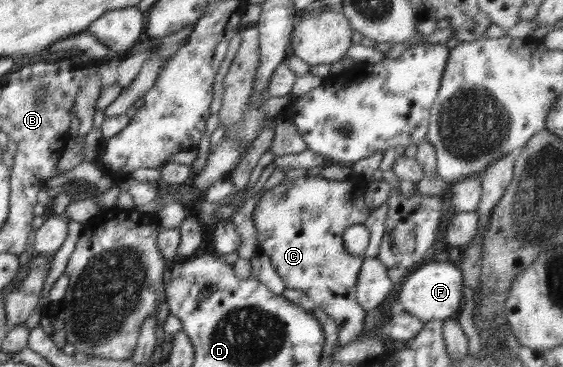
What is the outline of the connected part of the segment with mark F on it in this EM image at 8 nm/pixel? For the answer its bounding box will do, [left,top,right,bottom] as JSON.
[397,261,463,323]

